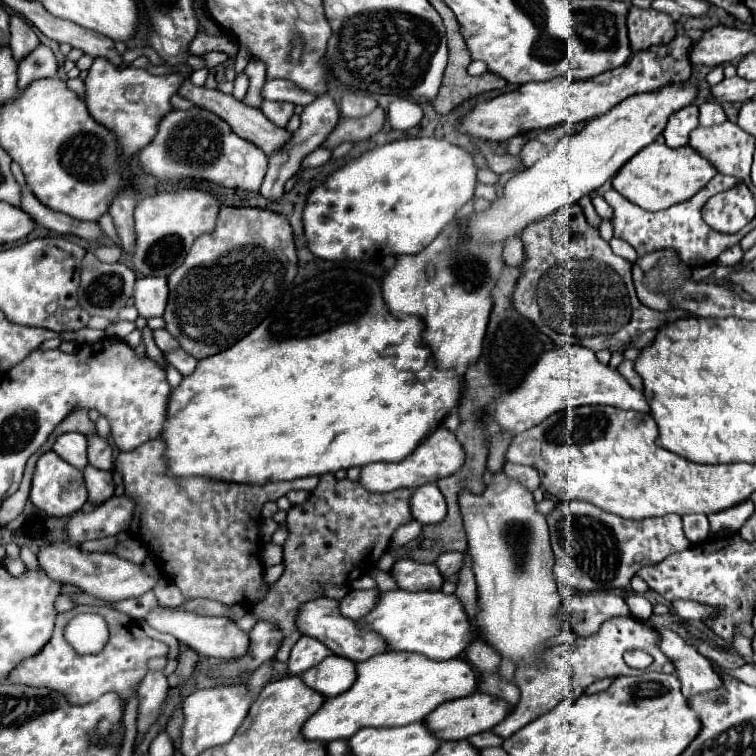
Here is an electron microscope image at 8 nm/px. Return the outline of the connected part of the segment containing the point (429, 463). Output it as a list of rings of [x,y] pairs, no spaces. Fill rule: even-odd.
[[[438,426],[406,460],[396,462],[396,464],[394,462],[372,462],[372,464],[362,466],[360,484],[370,492],[392,492],[396,488],[416,488],[420,484],[426,484],[426,482],[432,482],[444,476],[452,476],[464,466],[464,458],[466,458],[466,452],[462,450],[462,444],[454,436],[454,432]]]

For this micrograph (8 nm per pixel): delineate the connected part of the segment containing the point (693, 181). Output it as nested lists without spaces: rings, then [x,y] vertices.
[[[654,142],[646,146],[646,150],[640,150],[618,170],[618,174],[612,178],[612,186],[626,200],[630,200],[632,204],[644,210],[664,210],[692,198],[714,176],[716,170],[708,164],[708,160],[698,156],[692,148],[684,146],[672,150],[662,142]]]

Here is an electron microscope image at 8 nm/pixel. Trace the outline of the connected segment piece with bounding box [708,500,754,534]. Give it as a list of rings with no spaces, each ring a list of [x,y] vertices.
[[[750,500],[742,502],[742,506],[734,506],[730,510],[722,510],[722,514],[710,514],[710,534],[718,534],[720,530],[740,530],[746,518],[754,512],[754,504]]]

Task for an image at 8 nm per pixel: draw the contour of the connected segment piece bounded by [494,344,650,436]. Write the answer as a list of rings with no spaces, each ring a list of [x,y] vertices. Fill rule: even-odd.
[[[578,344],[544,351],[540,360],[530,368],[526,378],[520,382],[520,386],[504,394],[496,402],[498,404],[496,404],[494,420],[510,436],[516,436],[532,426],[538,426],[542,420],[546,420],[550,414],[556,414],[558,410],[578,408],[588,404],[606,404],[622,410],[650,414],[650,404],[646,402],[642,390],[634,390],[634,386],[630,386],[622,378],[622,374],[618,374],[618,368],[598,362],[592,350]]]

